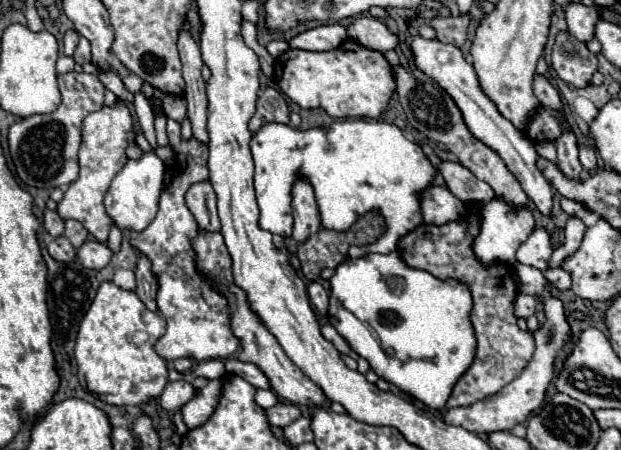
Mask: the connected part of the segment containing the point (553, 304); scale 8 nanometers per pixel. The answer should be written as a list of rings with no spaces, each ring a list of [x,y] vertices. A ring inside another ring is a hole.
[[[513,263],[513,265],[517,267],[517,279],[521,279],[521,293],[539,295],[543,299],[547,323],[533,333],[533,337],[535,337],[535,353],[533,353],[531,361],[527,363],[527,367],[509,385],[505,385],[499,393],[495,393],[491,397],[485,397],[483,401],[477,401],[477,403],[469,405],[469,407],[455,407],[455,409],[447,409],[443,413],[443,421],[445,423],[459,425],[459,427],[463,427],[467,431],[473,431],[473,433],[511,431],[517,423],[523,423],[527,419],[527,415],[531,415],[543,403],[545,391],[547,391],[547,387],[549,387],[549,383],[553,379],[555,355],[557,355],[559,347],[571,337],[569,323],[567,323],[565,313],[563,313],[563,303],[547,293],[547,289],[545,289],[547,283],[545,283],[543,273],[533,269],[533,267],[521,265],[521,263]]]

